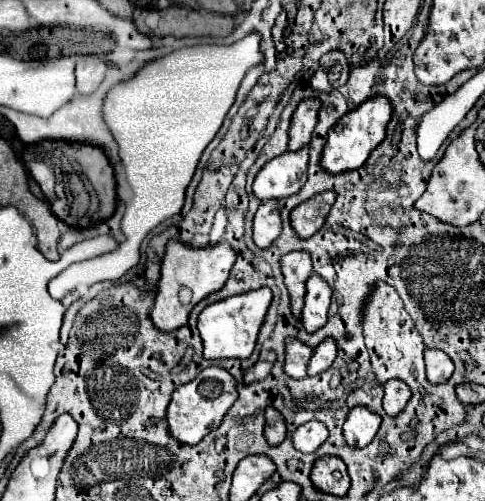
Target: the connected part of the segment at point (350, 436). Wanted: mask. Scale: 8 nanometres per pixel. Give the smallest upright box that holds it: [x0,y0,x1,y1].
[343,406,381,448]

